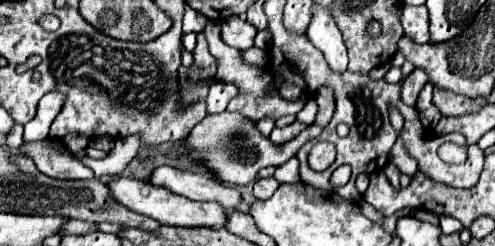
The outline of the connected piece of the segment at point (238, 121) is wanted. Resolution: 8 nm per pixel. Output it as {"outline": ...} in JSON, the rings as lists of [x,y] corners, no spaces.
{"outline":[[[223,112],[223,114],[209,114],[203,118],[203,122],[199,122],[199,126],[195,126],[189,134],[189,144],[195,150],[197,158],[205,158],[207,166],[225,182],[231,184],[249,184],[255,180],[257,172],[265,166],[279,166],[285,164],[289,158],[293,158],[297,154],[297,150],[317,138],[321,134],[321,128],[311,124],[309,128],[303,130],[303,134],[299,134],[299,138],[293,138],[291,142],[287,142],[287,146],[271,146],[269,138],[263,138],[259,134],[259,130],[255,128],[255,124],[241,116],[241,114],[231,114],[231,112]]]}

